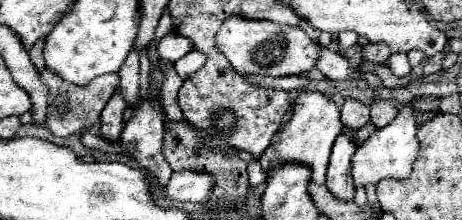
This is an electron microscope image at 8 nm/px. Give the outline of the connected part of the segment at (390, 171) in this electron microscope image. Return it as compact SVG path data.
M411 106L399 108L395 120L387 124L385 128L377 128L367 142L363 142L357 152L351 158L351 174L355 180L355 186L365 186L365 184L377 184L383 178L407 178L411 174L413 162L417 160L419 154L419 140L417 140L417 118Z

